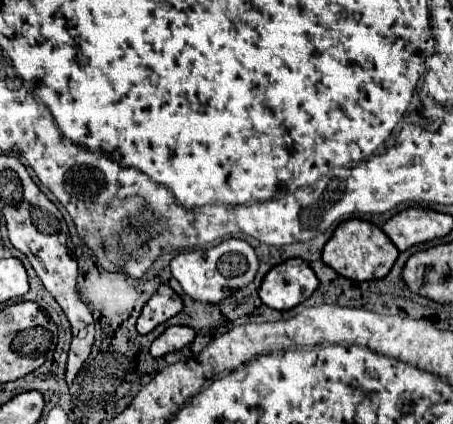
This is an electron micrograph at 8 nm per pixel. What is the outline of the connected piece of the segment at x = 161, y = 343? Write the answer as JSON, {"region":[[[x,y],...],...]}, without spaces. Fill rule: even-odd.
{"region":[[[168,326],[150,346],[150,354],[154,358],[160,358],[168,352],[176,352],[182,350],[184,346],[188,346],[194,340],[196,332],[188,326]]]}

